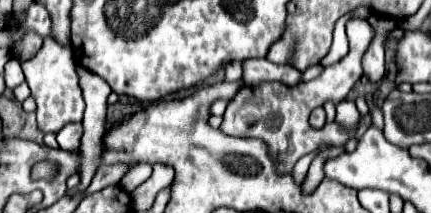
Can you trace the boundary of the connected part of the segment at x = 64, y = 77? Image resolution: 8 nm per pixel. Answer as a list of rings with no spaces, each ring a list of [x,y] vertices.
[[[45,39],[41,51],[27,63],[23,63],[25,81],[31,87],[31,97],[37,103],[37,125],[43,133],[59,133],[69,123],[83,121],[83,93],[79,87],[79,69],[71,47],[59,45],[53,39]]]

